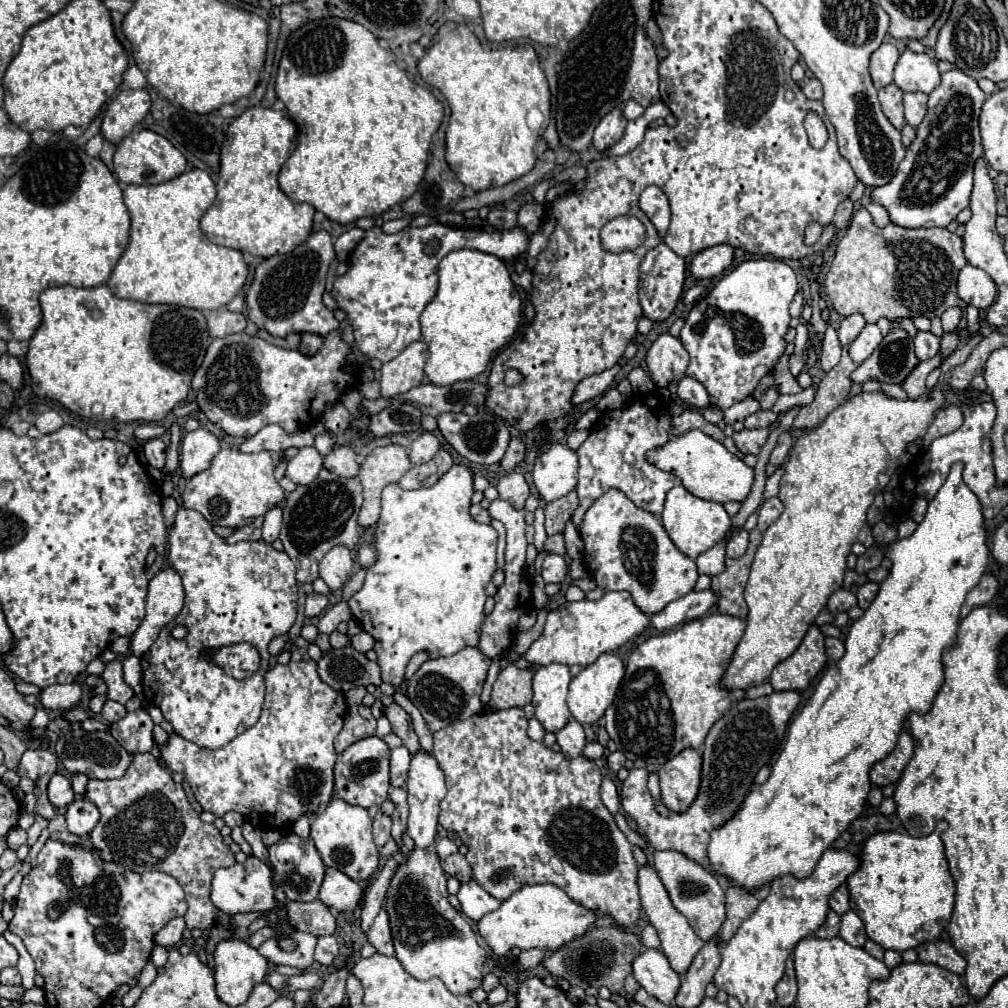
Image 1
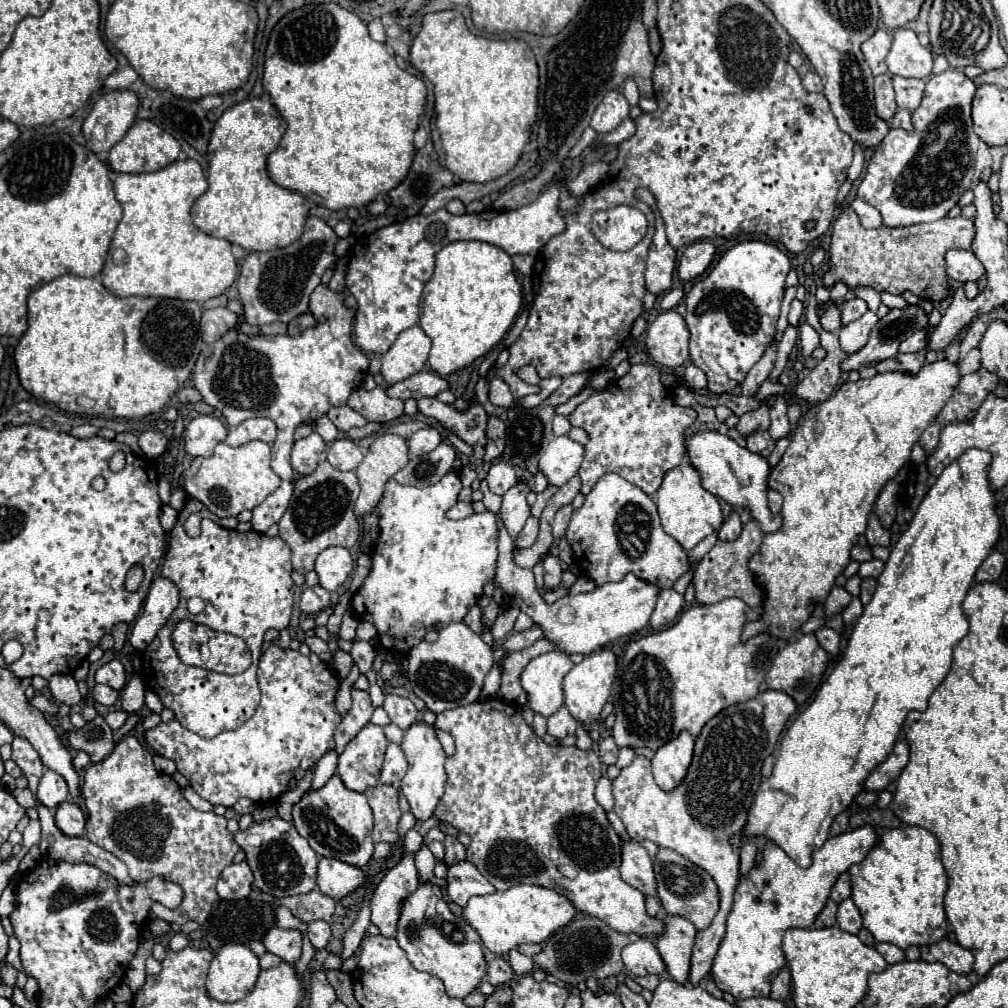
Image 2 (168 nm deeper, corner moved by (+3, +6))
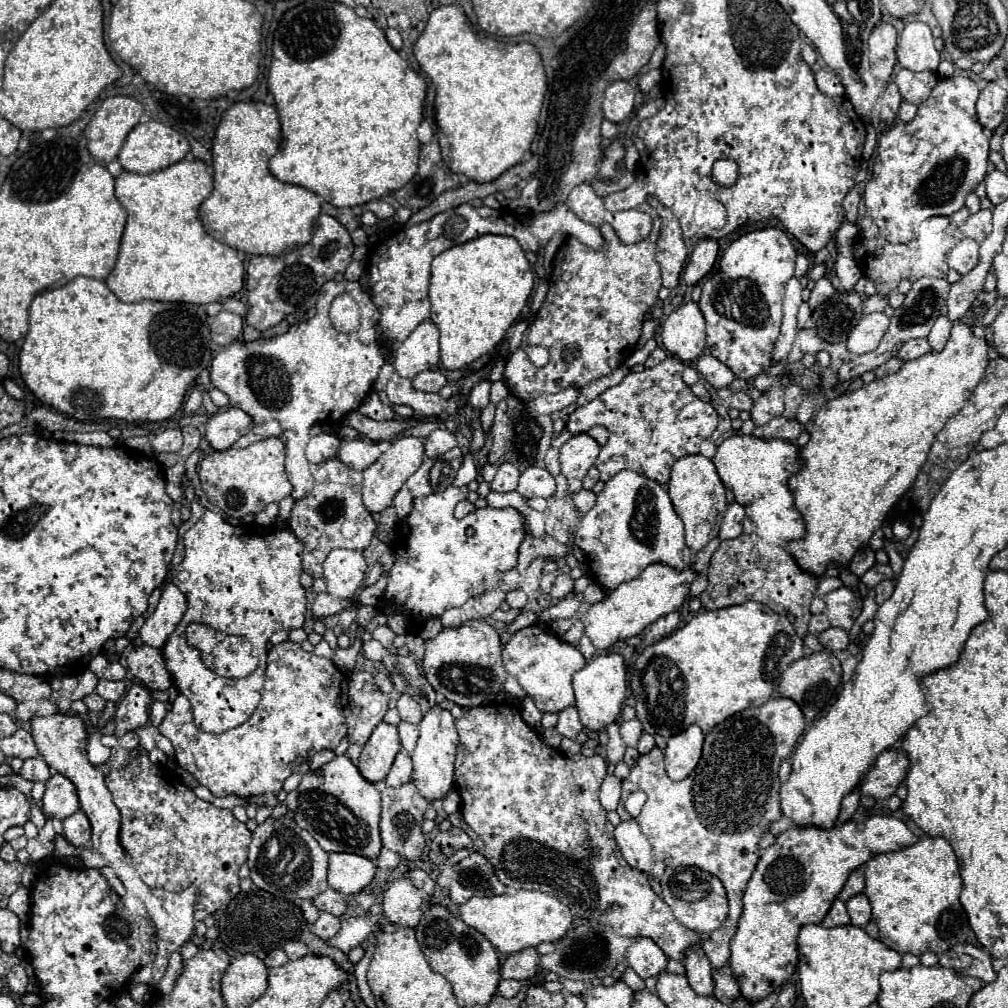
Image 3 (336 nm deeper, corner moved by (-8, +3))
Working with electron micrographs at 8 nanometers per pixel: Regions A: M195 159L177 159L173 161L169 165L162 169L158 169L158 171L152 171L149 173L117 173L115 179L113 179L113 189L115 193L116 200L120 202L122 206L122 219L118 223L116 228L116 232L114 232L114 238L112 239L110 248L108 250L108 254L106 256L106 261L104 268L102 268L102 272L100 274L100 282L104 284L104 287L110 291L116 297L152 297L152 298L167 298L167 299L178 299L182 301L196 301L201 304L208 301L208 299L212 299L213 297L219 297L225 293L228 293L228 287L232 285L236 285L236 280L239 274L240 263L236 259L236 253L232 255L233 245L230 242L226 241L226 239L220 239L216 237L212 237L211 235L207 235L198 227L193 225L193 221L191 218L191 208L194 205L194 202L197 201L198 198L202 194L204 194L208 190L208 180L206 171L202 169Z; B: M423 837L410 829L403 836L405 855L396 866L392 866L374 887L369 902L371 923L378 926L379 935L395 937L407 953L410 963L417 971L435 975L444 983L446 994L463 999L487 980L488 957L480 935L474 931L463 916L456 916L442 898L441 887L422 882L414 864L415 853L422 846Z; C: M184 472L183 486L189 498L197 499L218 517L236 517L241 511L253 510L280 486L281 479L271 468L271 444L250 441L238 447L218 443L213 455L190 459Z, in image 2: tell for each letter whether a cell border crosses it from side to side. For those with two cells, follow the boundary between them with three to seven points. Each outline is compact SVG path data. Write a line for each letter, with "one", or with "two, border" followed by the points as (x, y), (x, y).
A: one
B: two, border (421, 883), (401, 904), (395, 936)
C: one

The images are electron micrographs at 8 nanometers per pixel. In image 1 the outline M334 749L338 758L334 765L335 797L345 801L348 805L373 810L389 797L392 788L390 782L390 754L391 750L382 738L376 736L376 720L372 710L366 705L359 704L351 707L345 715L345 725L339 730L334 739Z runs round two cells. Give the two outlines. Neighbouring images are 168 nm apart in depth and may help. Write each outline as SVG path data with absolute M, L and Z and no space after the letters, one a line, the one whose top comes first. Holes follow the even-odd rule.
M362 704L351 707L345 715L345 725L334 739L336 754L343 753L355 741L371 736L376 736L376 720L371 708Z
M377 736L355 741L355 744L351 744L343 753L338 754L334 765L335 797L345 801L348 805L363 807L368 811L373 810L371 807L375 805L374 809L378 810L389 797L389 790L392 788L390 754L389 746Z

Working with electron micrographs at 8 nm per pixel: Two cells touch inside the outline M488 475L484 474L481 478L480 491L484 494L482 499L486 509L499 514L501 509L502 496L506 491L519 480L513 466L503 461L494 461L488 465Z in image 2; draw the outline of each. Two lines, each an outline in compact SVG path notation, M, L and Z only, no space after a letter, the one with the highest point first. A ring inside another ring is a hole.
M494 461L488 465L488 475L484 474L483 477L487 481L487 487L489 487L492 493L495 495L504 496L506 491L519 480L516 476L516 470L513 466L503 461Z
M483 476L480 478L482 483L480 483L479 490L484 494L482 499L483 504L486 505L486 509L491 510L493 513L499 514L499 509L501 509L502 496L492 493L489 487L487 487L487 481L485 481L485 478Z

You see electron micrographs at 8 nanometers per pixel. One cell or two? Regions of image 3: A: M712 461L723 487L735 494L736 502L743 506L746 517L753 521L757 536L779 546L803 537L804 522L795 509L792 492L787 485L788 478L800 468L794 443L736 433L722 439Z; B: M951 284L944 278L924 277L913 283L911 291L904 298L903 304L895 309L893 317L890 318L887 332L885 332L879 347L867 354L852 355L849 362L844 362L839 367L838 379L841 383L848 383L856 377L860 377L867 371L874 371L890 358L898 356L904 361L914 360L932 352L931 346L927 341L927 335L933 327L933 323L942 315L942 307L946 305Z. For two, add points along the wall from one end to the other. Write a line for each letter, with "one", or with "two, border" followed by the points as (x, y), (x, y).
A: one
B: two, border (925, 337), (908, 340), (898, 350), (898, 355)

